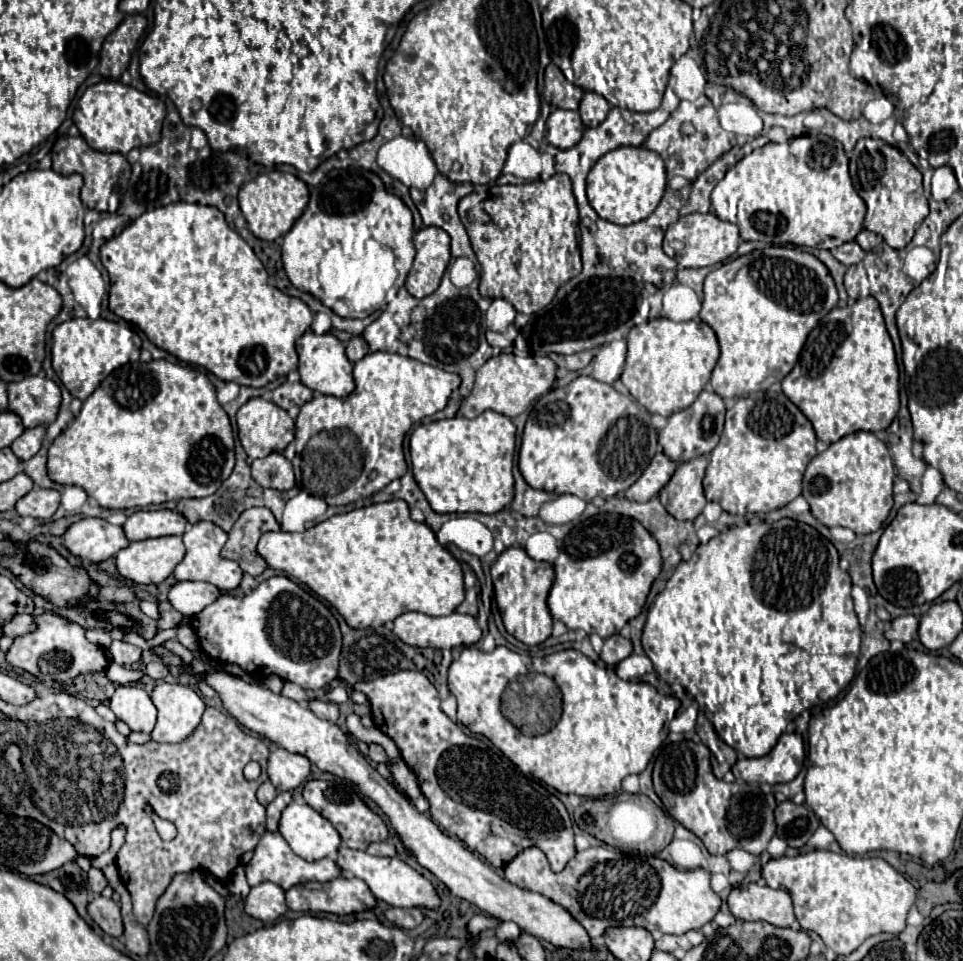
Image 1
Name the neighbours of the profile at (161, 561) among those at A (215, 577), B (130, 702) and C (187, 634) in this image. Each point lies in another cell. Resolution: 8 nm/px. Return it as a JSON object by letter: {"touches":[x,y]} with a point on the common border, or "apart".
{"A":{"touches":[182,558]},"B":"apart","C":"apart"}

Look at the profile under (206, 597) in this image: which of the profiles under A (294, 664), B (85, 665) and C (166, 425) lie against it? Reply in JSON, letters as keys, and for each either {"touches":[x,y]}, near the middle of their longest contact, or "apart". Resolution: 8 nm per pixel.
{"A":{"touches":[208,606]},"B":"apart","C":"apart"}

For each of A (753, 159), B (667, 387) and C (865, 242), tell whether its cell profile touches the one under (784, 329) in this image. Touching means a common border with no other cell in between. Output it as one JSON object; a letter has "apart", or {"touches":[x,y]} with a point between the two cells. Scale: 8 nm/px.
{"A":{"touches":[783,245]},"B":{"touches":[717,342]},"C":"apart"}

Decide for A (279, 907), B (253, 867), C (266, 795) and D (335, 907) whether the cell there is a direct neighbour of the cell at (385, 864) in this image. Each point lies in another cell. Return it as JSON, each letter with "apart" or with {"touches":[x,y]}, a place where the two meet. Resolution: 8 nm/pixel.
{"A":"apart","B":{"touches":[339,866]},"C":"apart","D":{"touches":[365,882]}}

